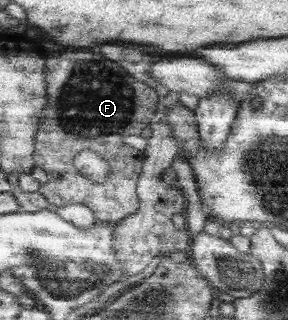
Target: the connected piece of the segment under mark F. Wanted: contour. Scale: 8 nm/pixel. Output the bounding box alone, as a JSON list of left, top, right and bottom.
[36,52,160,224]

